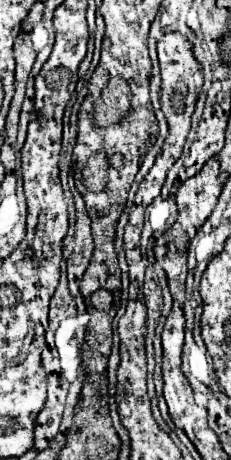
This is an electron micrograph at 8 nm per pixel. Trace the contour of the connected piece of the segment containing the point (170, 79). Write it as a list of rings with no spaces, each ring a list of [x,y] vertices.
[[[180,32],[164,34],[162,40],[157,43],[157,54],[160,72],[162,72],[160,102],[162,102],[162,112],[166,114],[170,132],[168,132],[168,138],[162,146],[160,156],[156,156],[156,164],[150,168],[150,172],[140,182],[140,188],[138,188],[136,198],[134,198],[134,206],[130,210],[128,226],[124,230],[124,250],[126,250],[126,260],[128,260],[128,266],[130,266],[130,300],[128,300],[128,308],[126,308],[126,314],[122,318],[122,324],[128,324],[128,328],[130,328],[130,318],[134,314],[134,304],[136,304],[136,300],[142,300],[144,262],[142,262],[142,256],[140,256],[140,232],[142,232],[142,226],[144,226],[144,210],[156,196],[160,196],[162,184],[166,180],[166,172],[170,170],[174,160],[178,160],[180,154],[182,154],[182,146],[184,146],[184,140],[186,140],[188,130],[190,130],[190,116],[194,112],[200,88],[202,88],[202,70],[200,70],[200,64],[196,62],[196,58],[192,56],[192,46],[190,46],[186,36],[182,36]]]

